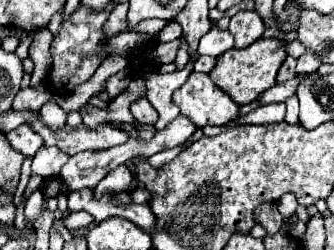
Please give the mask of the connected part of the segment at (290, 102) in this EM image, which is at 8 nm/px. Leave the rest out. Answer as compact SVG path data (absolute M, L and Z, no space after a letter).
M295 95L289 97L289 99L285 101L285 105L287 105L285 121L287 121L287 123L297 123L297 119L299 119L299 101L297 101L297 97L295 97Z

